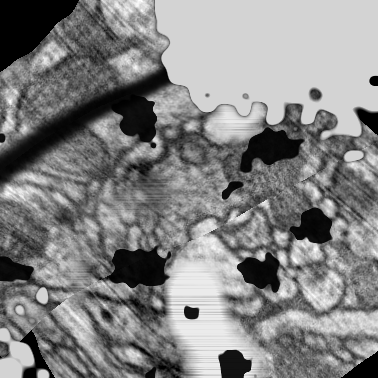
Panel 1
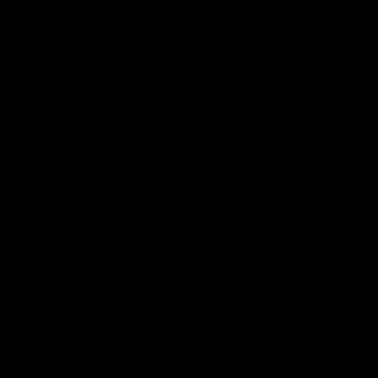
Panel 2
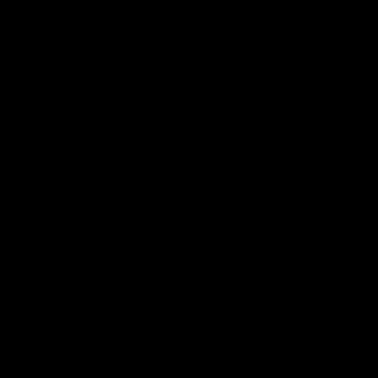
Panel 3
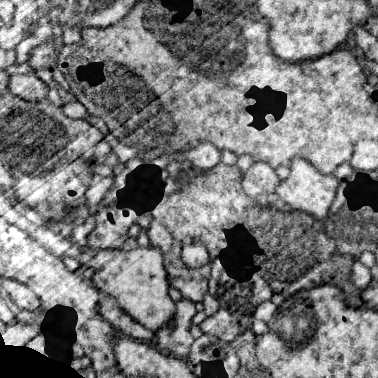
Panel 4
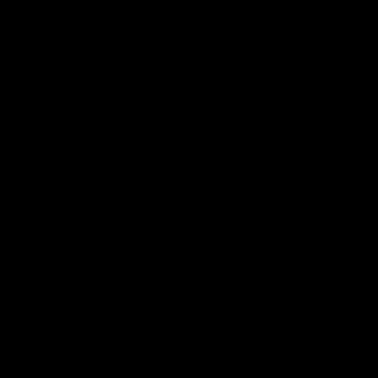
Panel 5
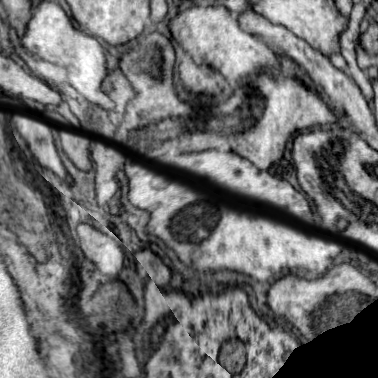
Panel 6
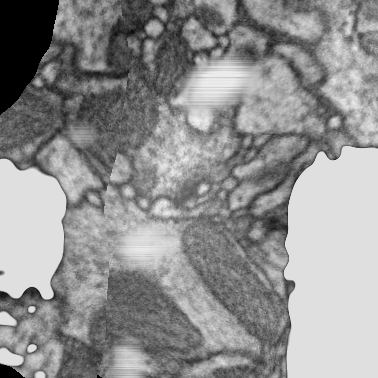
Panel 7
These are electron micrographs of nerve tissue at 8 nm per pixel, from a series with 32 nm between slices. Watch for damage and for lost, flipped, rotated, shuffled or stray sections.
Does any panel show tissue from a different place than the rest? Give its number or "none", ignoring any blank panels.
6

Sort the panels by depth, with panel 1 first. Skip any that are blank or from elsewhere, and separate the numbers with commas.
1, 7, 4

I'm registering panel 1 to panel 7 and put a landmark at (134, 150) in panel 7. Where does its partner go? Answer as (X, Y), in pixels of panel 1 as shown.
(225, 157)

